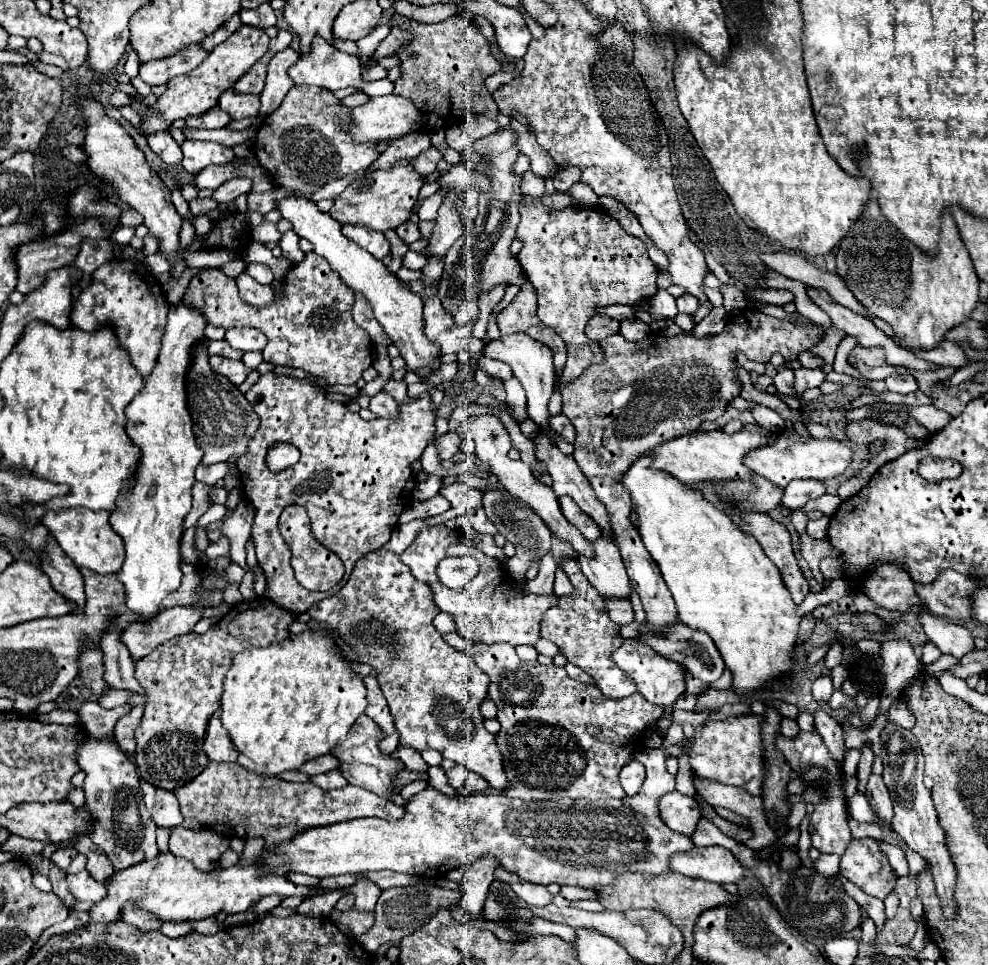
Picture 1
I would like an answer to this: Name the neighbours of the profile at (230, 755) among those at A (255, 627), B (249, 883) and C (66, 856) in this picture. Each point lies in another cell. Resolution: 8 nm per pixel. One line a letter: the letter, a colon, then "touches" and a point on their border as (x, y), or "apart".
A: touches (205, 735)
B: apart
C: apart

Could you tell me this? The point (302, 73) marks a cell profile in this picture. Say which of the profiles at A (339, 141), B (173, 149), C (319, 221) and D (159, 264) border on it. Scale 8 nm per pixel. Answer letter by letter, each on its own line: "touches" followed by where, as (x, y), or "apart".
A: touches (315, 85)
B: apart
C: apart
D: apart

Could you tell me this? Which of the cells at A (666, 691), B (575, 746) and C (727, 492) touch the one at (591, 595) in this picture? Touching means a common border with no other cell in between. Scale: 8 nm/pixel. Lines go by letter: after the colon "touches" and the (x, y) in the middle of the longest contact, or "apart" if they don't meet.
A: touches (620, 667)
B: touches (612, 698)
C: apart

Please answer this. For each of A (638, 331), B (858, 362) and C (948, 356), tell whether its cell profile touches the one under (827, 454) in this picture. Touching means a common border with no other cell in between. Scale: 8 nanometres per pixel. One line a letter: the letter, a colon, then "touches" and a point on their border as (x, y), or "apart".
A: apart
B: apart
C: apart

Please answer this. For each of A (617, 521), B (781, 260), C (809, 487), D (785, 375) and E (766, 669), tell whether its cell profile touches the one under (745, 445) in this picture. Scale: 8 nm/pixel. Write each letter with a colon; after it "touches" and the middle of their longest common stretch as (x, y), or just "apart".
A: touches (668, 440)
B: apart
C: apart
D: apart
E: touches (663, 471)

